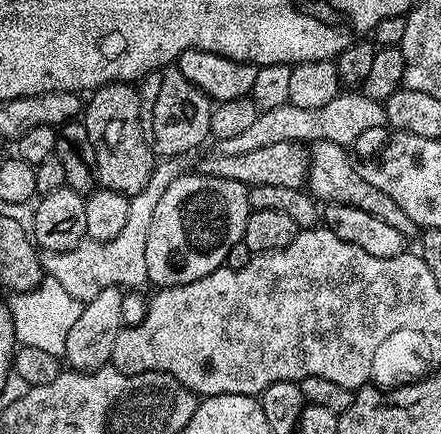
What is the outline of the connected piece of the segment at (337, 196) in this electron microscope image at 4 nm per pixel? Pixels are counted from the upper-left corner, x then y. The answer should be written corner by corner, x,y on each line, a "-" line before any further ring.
332,142
310,143
306,189
320,203
336,202
353,208
361,208
361,212
369,212
369,216
377,216
377,220
385,220
385,224
393,224
393,228
397,228
397,232
401,232
404,238
414,239
414,234
417,234
415,222
409,220
409,215
386,192
381,192
381,188
369,184
369,180
365,180
365,176
361,176
359,166
351,163
351,158
347,153
348,151
344,147

